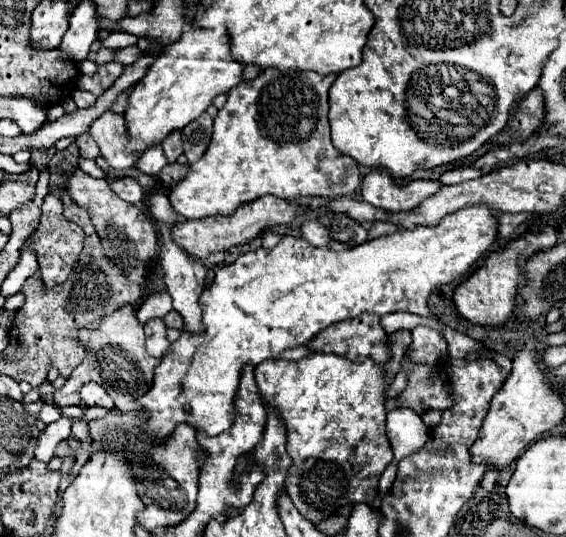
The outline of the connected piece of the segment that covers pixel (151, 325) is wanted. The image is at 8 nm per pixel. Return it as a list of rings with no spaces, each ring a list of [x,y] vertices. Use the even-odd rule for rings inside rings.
[[[149,319],[145,323],[145,337],[147,337],[147,353],[161,359],[169,349],[167,327],[165,327],[163,319]]]

